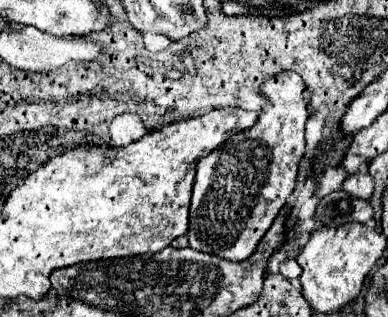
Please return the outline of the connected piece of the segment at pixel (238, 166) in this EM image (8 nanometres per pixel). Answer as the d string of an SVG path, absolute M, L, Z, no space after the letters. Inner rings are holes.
M281 72L261 86L269 104L257 124L239 132L197 162L193 198L189 210L189 246L225 260L249 258L257 242L273 224L297 182L299 160L307 152L305 122L309 108L305 84L297 72Z

